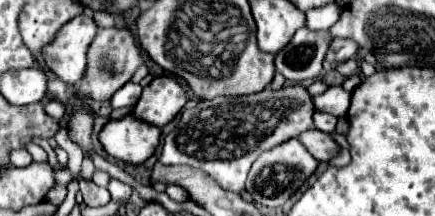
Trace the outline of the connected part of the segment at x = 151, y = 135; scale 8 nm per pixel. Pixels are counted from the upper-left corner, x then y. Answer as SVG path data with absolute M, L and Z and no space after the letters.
M127 114L119 120L109 120L103 126L99 140L109 156L131 164L141 164L155 152L159 134L159 128L135 120L135 116Z

